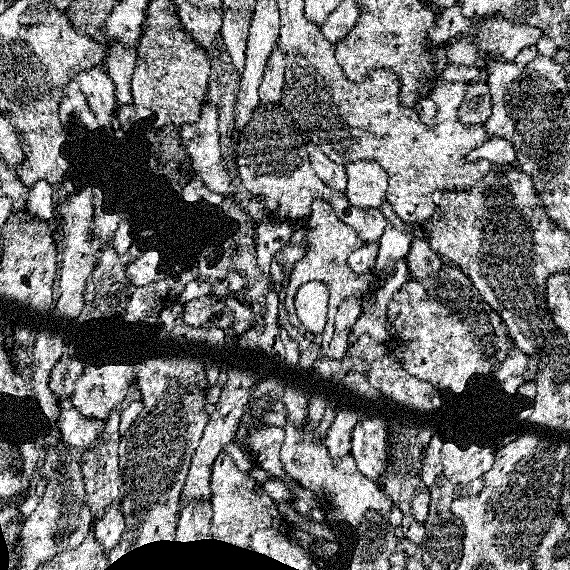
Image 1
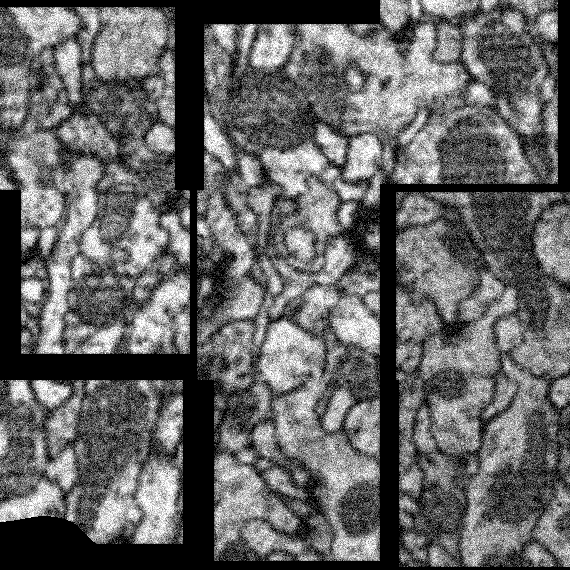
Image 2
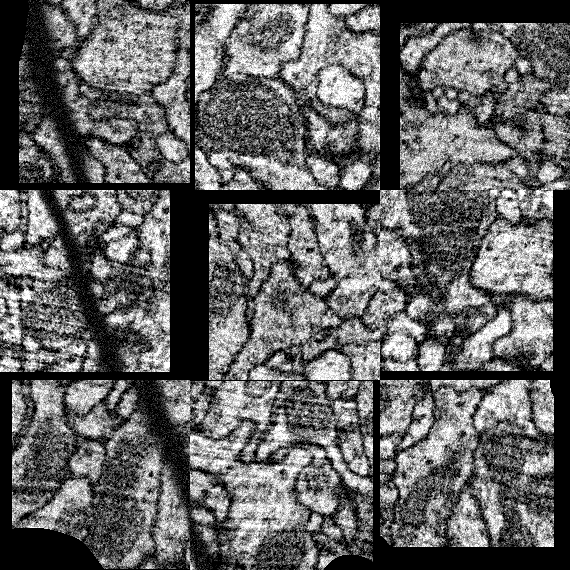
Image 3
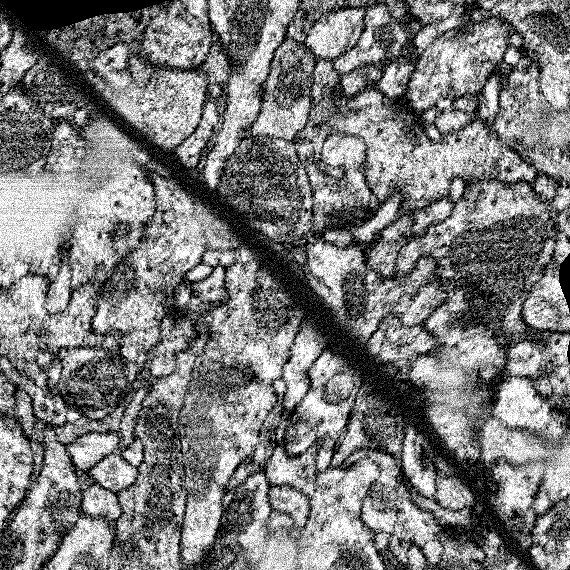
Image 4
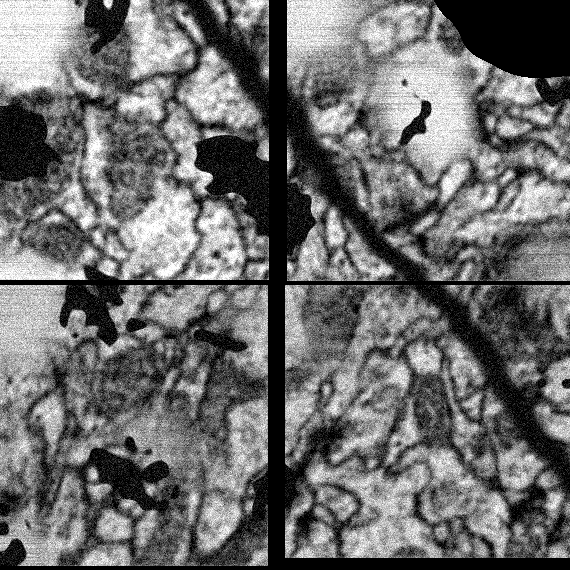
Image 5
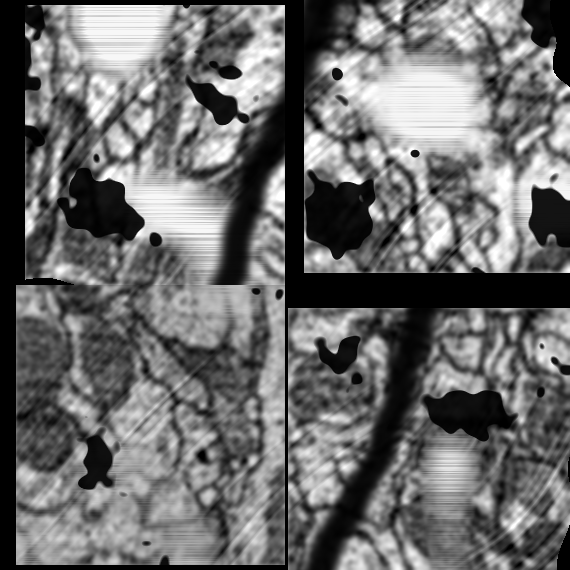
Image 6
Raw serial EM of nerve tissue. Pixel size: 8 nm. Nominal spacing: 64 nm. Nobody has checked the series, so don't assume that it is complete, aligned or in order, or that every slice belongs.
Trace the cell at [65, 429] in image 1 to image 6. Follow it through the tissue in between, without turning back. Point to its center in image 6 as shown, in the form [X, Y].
[139, 120]

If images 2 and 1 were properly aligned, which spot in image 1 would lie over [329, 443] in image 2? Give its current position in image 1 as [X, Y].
[337, 461]

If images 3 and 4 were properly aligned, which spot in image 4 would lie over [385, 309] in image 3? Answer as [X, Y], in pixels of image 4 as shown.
[424, 362]

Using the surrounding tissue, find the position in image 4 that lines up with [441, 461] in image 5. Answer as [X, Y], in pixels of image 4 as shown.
[384, 461]

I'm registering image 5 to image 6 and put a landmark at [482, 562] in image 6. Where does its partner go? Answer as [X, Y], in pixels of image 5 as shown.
[524, 343]

